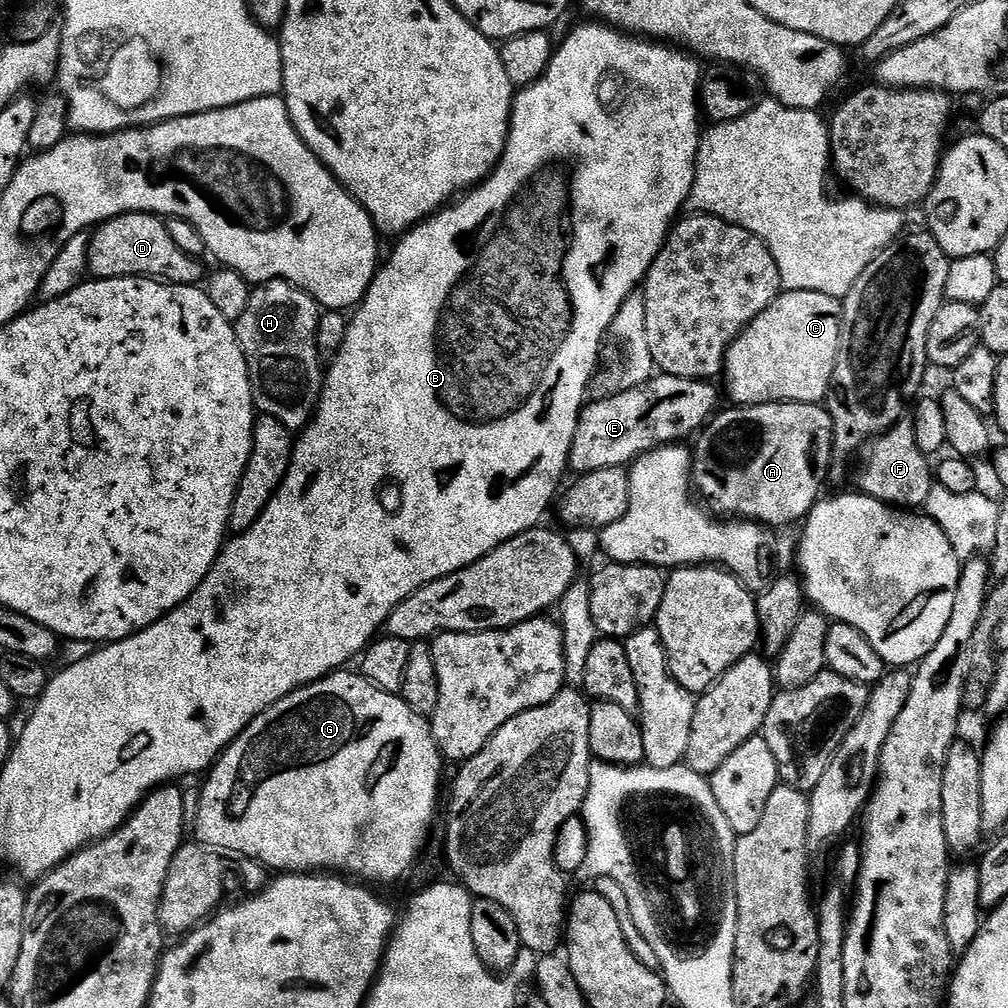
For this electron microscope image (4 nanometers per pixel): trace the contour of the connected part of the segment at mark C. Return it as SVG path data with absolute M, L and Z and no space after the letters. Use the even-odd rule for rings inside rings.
M810 290L781 291L780 295L728 347L722 373L726 396L736 406L754 404L820 404L831 393L834 366L840 353L840 335L844 329L844 306L837 297Z

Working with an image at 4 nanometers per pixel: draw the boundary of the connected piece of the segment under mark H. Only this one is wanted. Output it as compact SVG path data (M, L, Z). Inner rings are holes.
M270 280L266 284L253 287L252 293L250 294L250 303L246 305L246 314L242 314L242 318L234 321L236 337L242 346L242 354L248 360L248 373L252 379L252 400L256 403L257 413L278 418L278 422L282 422L282 426L293 430L303 430L311 424L312 418L316 414L316 405L319 404L320 396L324 392L326 364L320 361L322 359L322 353L318 346L318 322L320 321L321 315L322 309L313 296L309 296L307 292L304 292L301 288L296 288L286 280Z

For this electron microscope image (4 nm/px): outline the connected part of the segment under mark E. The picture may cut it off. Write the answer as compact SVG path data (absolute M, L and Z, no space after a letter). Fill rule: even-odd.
M656 374L642 386L634 386L634 390L585 403L568 459L569 469L573 473L583 474L623 468L656 448L684 442L687 436L695 437L717 411L716 403L720 396L722 400L721 389L716 389L714 385L702 380Z

